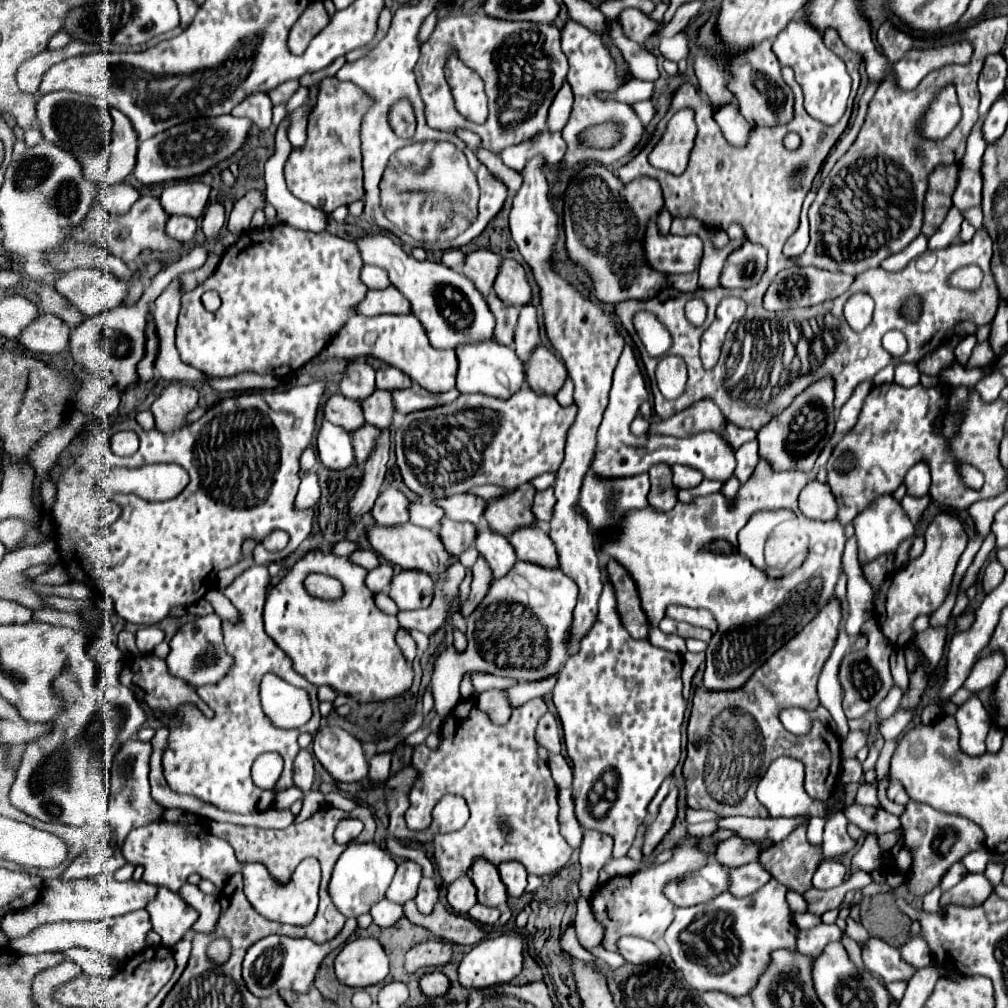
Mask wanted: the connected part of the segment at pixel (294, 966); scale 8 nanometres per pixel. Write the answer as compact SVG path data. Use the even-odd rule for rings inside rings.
M348 918L344 928L340 930L340 934L324 944L316 944L312 940L302 940L302 938L288 938L288 936L280 936L280 934L272 934L260 942L256 942L244 958L244 966L242 966L242 976L244 982L248 986L248 990L258 996L258 998L268 998L272 994L278 994L280 990L288 988L294 990L298 994L304 994L312 988L316 972L322 964L322 960L340 944L344 944L348 940L348 936L358 928L356 918Z

